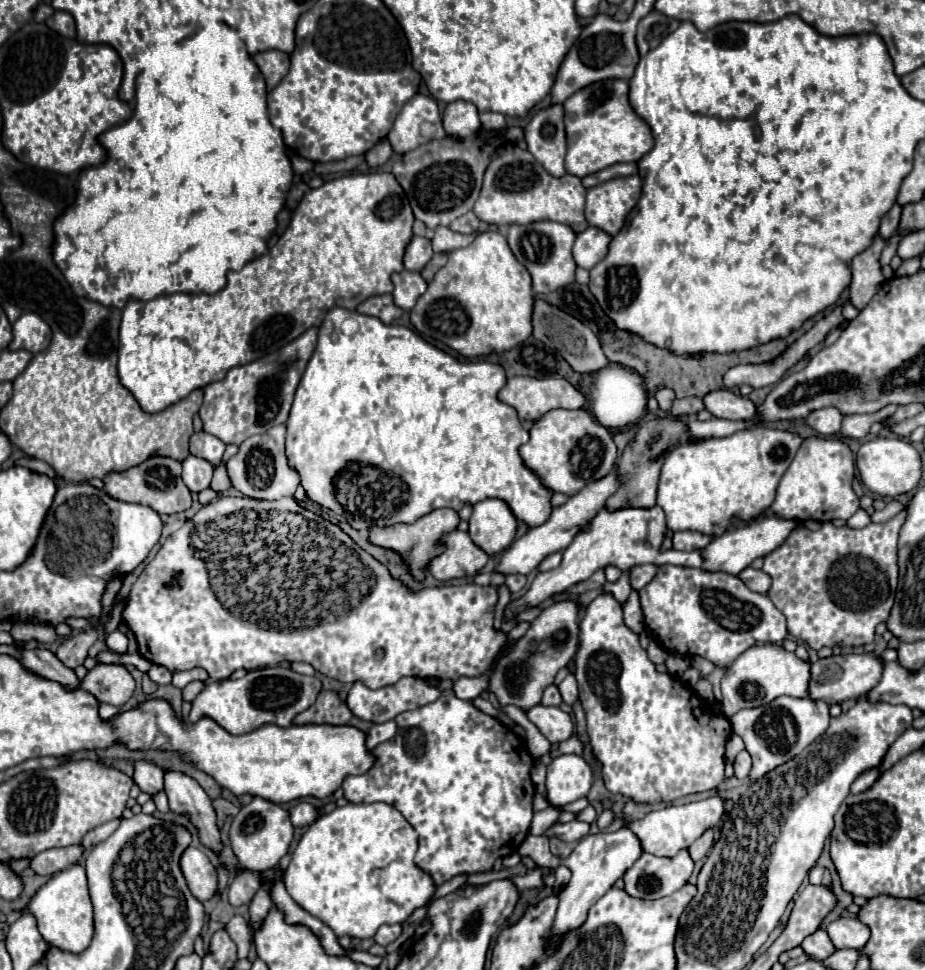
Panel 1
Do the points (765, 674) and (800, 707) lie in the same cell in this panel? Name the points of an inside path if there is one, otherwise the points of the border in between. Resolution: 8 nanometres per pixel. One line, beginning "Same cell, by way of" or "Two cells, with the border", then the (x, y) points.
Two cells, with the border (728, 717), (745, 708), (770, 704), (779, 696), (792, 696), (793, 698), (810, 697)

